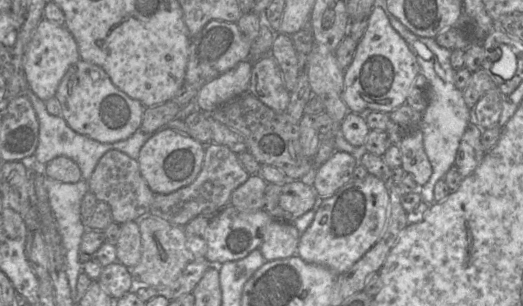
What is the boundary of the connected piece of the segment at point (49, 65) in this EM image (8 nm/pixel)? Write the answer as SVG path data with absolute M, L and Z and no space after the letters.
M45 17L37 26L25 55L25 75L28 87L42 101L55 96L57 88L67 70L80 59L78 45L66 26L59 26Z

